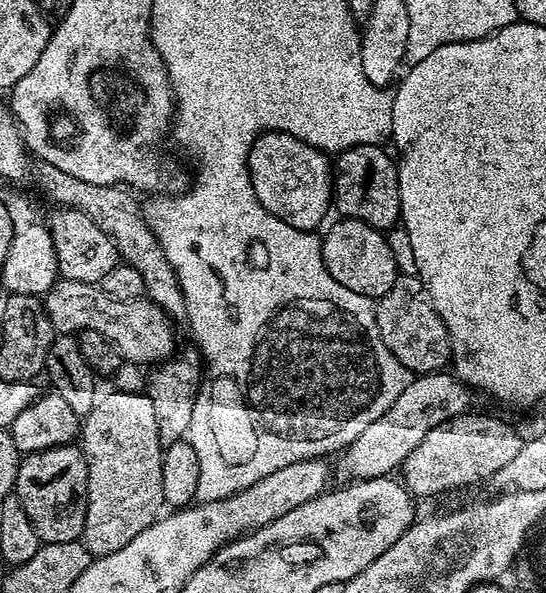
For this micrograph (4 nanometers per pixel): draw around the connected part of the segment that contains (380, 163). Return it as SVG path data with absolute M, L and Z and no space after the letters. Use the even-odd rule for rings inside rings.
M354 145L339 152L334 159L332 197L334 207L345 219L357 219L383 233L400 223L398 163L380 145Z

